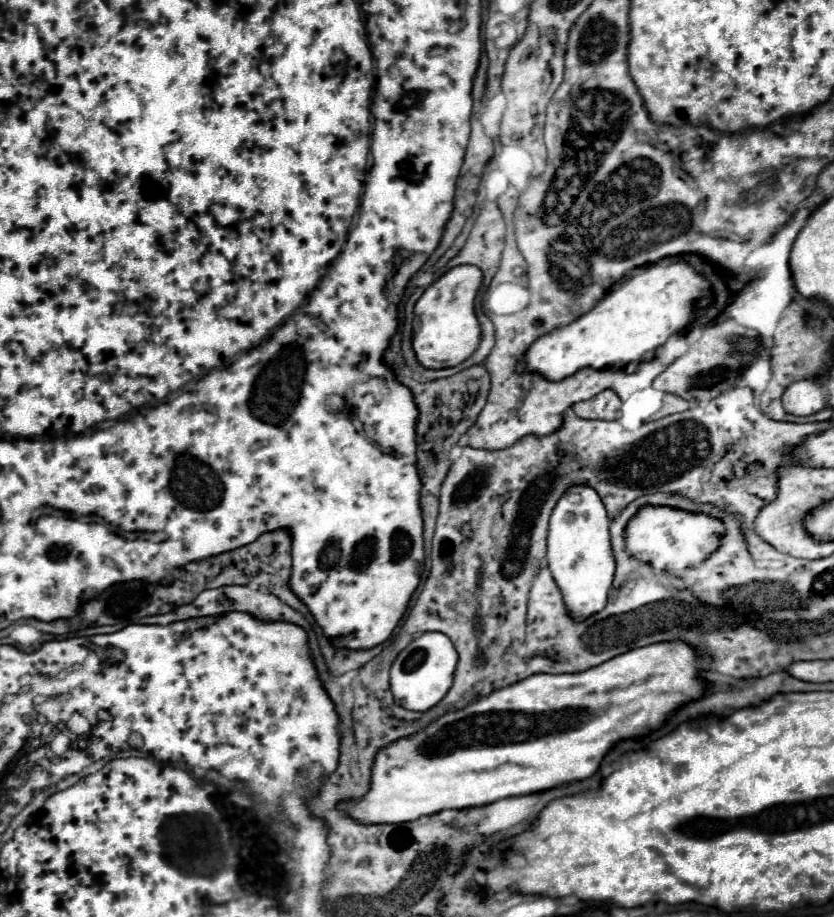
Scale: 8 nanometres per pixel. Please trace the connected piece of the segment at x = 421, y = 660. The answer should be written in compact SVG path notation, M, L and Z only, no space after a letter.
M425 632L413 638L413 642L409 642L409 646L399 652L399 656L391 666L391 692L395 696L395 702L407 710L417 712L433 708L449 692L455 668L457 668L457 650L445 634Z

